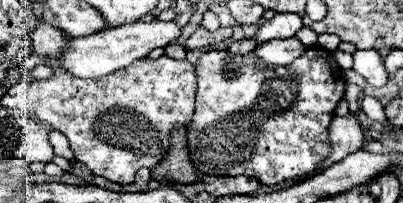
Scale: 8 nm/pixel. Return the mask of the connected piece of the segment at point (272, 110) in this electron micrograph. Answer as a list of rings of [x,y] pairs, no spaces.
[[[315,46],[289,66],[269,66],[257,62],[253,54],[241,56],[229,54],[227,50],[209,50],[195,62],[195,74],[199,90],[193,122],[187,126],[187,146],[199,174],[245,174],[257,178],[261,184],[277,186],[293,178],[309,176],[319,168],[321,160],[331,154],[327,128],[345,92],[345,80],[341,80],[339,66],[335,66],[331,52]]]

